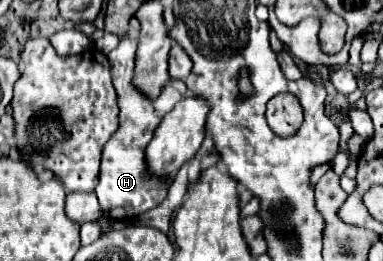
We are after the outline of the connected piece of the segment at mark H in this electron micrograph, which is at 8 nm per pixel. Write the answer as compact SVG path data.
M131 34L121 36L119 46L107 56L111 62L111 74L113 74L113 86L119 96L119 130L111 136L107 146L103 148L103 160L101 160L101 176L99 184L95 188L95 194L99 198L101 210L109 218L119 220L133 220L139 214L143 214L149 208L155 208L163 202L169 188L169 178L157 178L147 170L145 164L145 146L153 138L153 132L159 124L159 118L155 114L153 102L149 98L143 98L133 86L133 66L135 66L135 50L137 40L131 38Z

